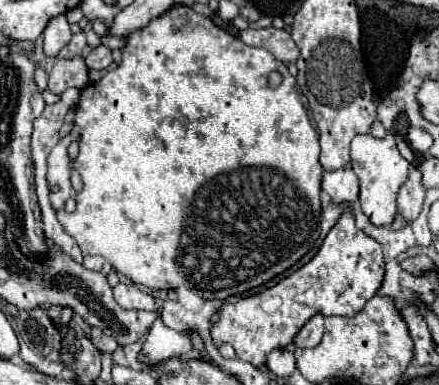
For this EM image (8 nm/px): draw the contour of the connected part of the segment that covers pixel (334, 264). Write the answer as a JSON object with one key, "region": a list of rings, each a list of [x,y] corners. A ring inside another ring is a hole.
{"region":[[[344,209],[338,223],[330,229],[318,253],[304,267],[288,275],[276,287],[264,289],[258,295],[244,297],[240,301],[224,303],[218,311],[218,321],[210,329],[210,337],[216,347],[230,343],[236,349],[238,359],[252,365],[266,361],[272,349],[282,349],[292,343],[292,337],[300,327],[316,313],[320,315],[354,315],[364,303],[376,295],[384,277],[384,259],[380,243],[368,237],[356,227],[350,209]],[[360,261],[360,281],[356,279],[356,265]]]}

